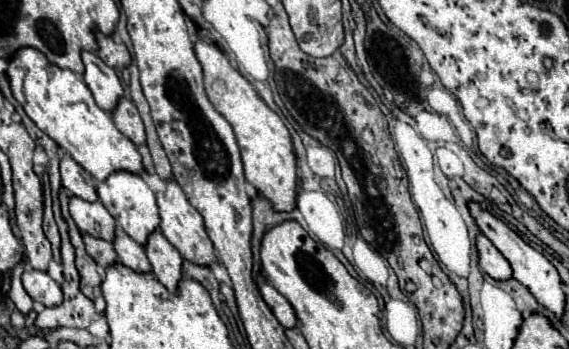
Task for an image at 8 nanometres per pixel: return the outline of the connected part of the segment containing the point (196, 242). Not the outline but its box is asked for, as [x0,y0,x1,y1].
[156,181,216,267]

